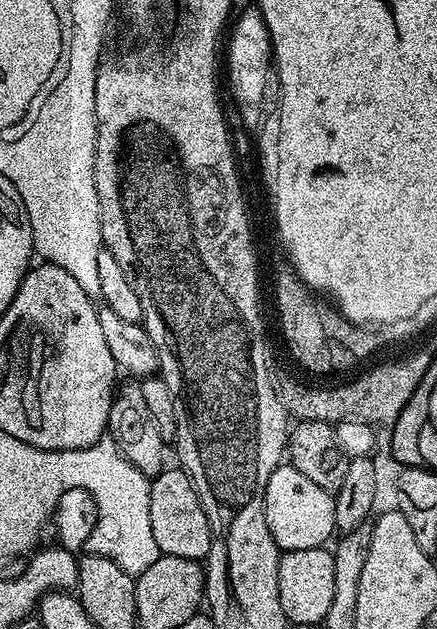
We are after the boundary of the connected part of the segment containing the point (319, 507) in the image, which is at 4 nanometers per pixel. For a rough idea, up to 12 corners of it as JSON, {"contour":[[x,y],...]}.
{"contour":[[289,462],[269,478],[265,518],[283,552],[337,532],[332,493]]}

